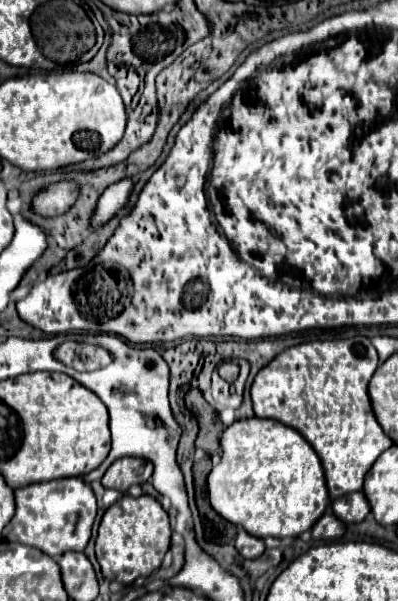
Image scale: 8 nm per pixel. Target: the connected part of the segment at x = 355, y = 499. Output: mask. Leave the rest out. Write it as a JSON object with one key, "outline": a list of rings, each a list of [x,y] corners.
{"outline":[[[351,492],[333,502],[333,514],[343,522],[361,522],[371,512],[363,492]]]}

